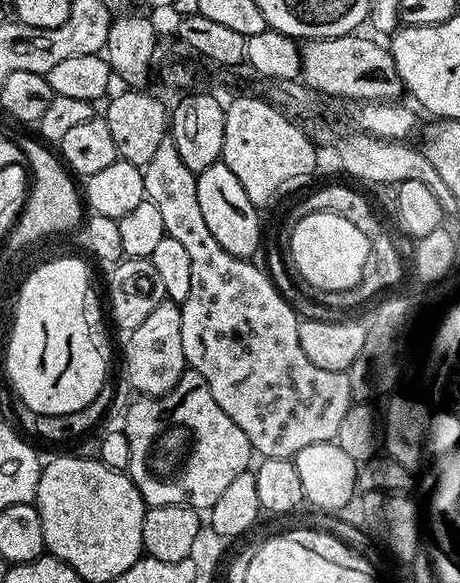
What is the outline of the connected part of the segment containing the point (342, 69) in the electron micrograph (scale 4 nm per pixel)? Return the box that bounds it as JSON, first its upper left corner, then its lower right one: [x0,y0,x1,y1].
[300,34,403,102]

